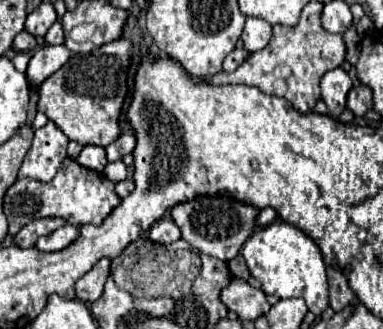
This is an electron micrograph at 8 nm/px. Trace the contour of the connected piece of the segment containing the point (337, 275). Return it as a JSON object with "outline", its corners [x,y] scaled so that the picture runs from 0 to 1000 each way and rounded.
{"outline":[[[856,812],[856,866],[862,866],[862,933],[872,945],[888,945],[924,915],[924,884],[914,878],[909,848],[888,818]]]}

